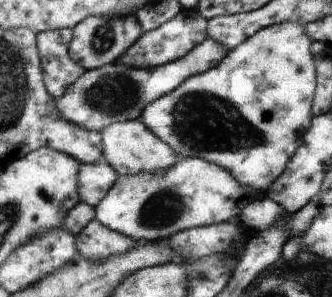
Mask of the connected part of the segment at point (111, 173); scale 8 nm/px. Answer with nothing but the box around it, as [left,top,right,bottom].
[79,161,117,208]

